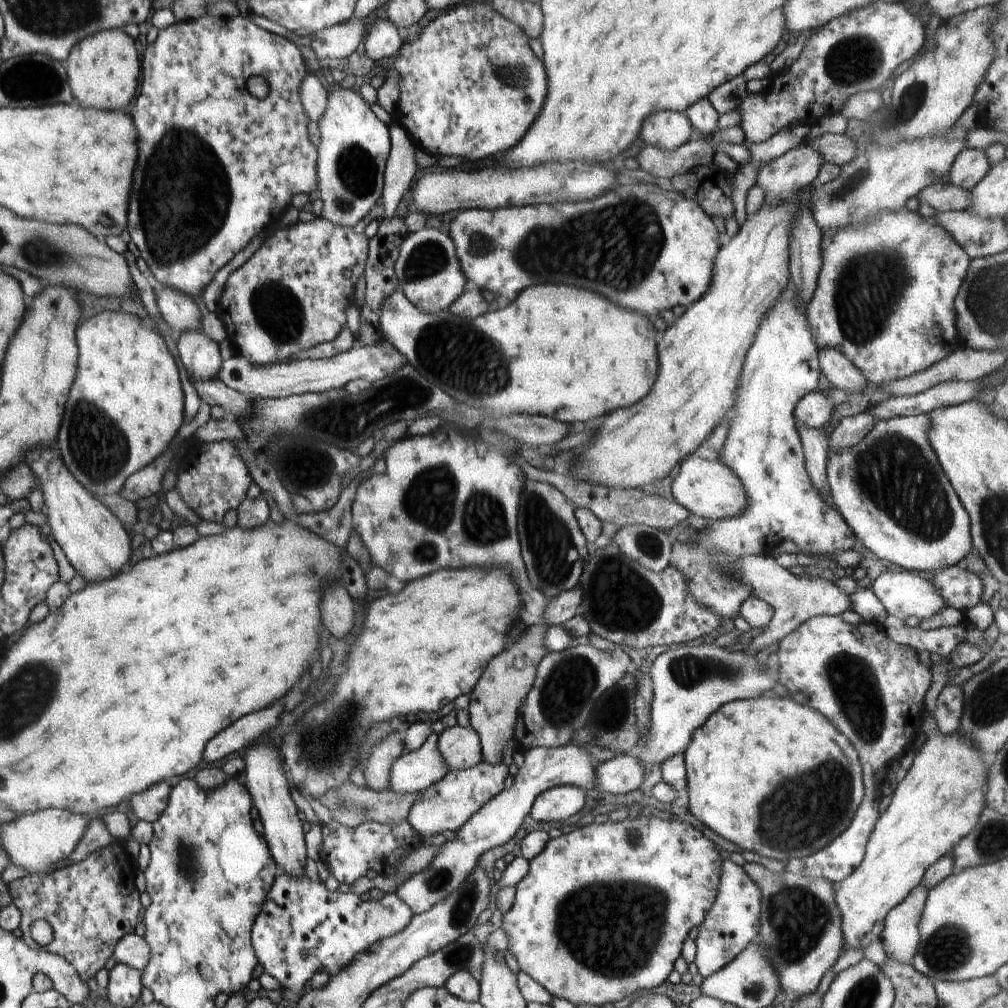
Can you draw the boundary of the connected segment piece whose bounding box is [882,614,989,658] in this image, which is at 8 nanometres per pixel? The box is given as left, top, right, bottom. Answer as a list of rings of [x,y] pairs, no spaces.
[[[965,614],[958,626],[949,628],[922,629],[919,626],[909,628],[903,620],[890,615],[887,615],[882,625],[891,642],[910,646],[921,655],[930,652],[942,658],[949,658],[952,650],[962,643],[974,644],[982,648],[984,653],[989,652],[984,640],[984,631],[976,628]]]

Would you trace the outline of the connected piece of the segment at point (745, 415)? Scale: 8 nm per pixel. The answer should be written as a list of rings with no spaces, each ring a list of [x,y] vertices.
[[[789,282],[789,289],[764,314],[758,326],[756,338],[744,358],[734,406],[730,416],[726,416],[728,440],[722,448],[722,460],[740,478],[742,486],[746,486],[744,490],[750,506],[740,516],[709,520],[708,528],[700,530],[696,544],[674,540],[671,550],[673,567],[686,578],[690,595],[698,604],[712,610],[720,621],[735,619],[743,600],[751,594],[746,584],[720,572],[716,562],[718,554],[730,554],[734,558],[746,554],[763,556],[782,541],[791,540],[808,554],[832,555],[853,550],[857,543],[842,515],[824,502],[822,492],[812,488],[802,442],[794,424],[796,403],[806,394],[818,390],[820,373],[806,308],[798,304]]]

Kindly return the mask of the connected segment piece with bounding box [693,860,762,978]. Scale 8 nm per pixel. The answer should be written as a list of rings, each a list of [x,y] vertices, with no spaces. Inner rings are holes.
[[[730,860],[722,861],[718,896],[704,922],[698,927],[698,937],[695,940],[697,951],[693,962],[700,976],[706,978],[718,972],[732,962],[750,942],[754,942],[760,930],[761,898],[762,894],[743,867]]]

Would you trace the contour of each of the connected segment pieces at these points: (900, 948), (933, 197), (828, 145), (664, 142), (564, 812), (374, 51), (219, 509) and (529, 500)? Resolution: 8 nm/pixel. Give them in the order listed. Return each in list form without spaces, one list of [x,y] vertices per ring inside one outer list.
[[[920,883],[908,896],[906,900],[897,904],[886,916],[884,928],[880,934],[885,960],[896,960],[912,966],[912,958],[920,944],[918,922],[927,900],[929,890]]]
[[[938,182],[924,188],[917,196],[920,203],[929,204],[940,212],[970,211],[970,202],[972,202],[970,190],[958,188],[952,183]]]
[[[832,132],[822,134],[819,138],[812,140],[809,145],[820,152],[824,161],[840,167],[850,164],[860,150],[858,142],[848,134],[837,135]]]
[[[668,111],[652,114],[644,128],[640,130],[640,139],[654,148],[676,150],[686,144],[694,134],[688,116],[682,112]]]
[[[556,786],[536,796],[529,814],[536,822],[562,822],[580,812],[585,804],[586,794],[580,787]]]
[[[376,18],[367,34],[364,50],[368,58],[382,65],[396,56],[403,43],[390,19]]]
[[[232,440],[206,442],[195,461],[188,461],[178,469],[175,488],[184,503],[202,520],[220,523],[228,511],[237,510],[246,498],[253,478],[248,466],[238,456]]]
[[[526,478],[520,500],[518,500],[517,531],[521,546],[522,560],[532,588],[544,593],[549,600],[566,590],[577,587],[584,560],[588,556],[587,540],[576,520],[573,504],[552,484]]]

